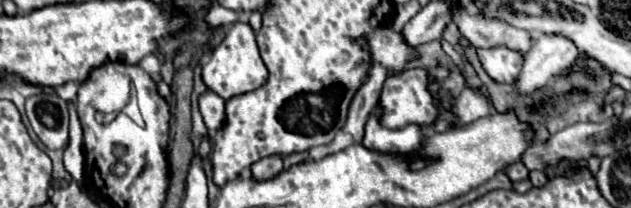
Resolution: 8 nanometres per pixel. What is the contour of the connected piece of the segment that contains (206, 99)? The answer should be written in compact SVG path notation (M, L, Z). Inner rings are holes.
M204 92L200 96L200 114L206 120L206 128L210 132L218 132L226 122L226 102L214 92Z

